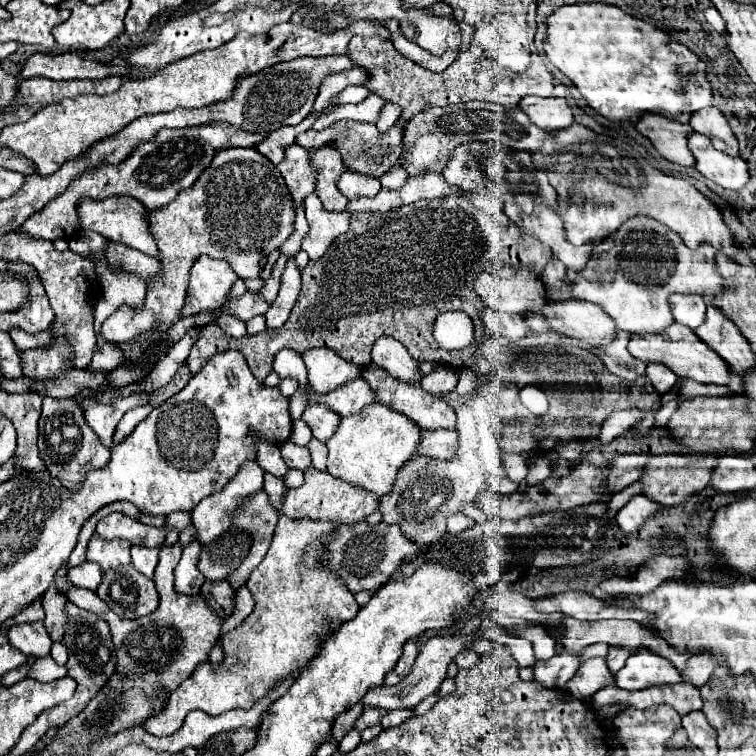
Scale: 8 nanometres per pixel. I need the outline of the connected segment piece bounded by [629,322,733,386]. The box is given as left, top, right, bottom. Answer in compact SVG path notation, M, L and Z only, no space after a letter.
M677 322L671 324L663 334L633 334L629 342L629 352L643 362L661 362L669 366L677 376L697 380L701 384L723 386L733 376L729 364L719 354L715 354L715 350L705 346L703 340L697 338L697 334L691 328L677 324Z

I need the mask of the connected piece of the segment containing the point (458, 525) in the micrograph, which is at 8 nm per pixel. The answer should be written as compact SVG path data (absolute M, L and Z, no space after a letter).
M453 514L451 518L447 518L447 530L449 530L451 534L459 534L459 532L471 528L473 524L475 524L475 520L469 520L469 518L463 516L463 514Z

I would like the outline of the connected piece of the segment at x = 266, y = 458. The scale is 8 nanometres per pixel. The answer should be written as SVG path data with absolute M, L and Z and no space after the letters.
M255 438L255 448L257 448L257 462L259 466L263 466L265 472L273 472L279 478L287 474L287 464L283 462L277 444L267 442L265 438Z

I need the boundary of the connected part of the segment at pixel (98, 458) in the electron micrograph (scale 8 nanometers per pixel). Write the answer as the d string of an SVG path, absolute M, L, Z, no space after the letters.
M43 398L43 414L39 418L39 454L45 468L63 482L63 486L77 490L89 470L103 468L109 462L111 450L99 442L99 436L87 426L83 410L73 398Z

